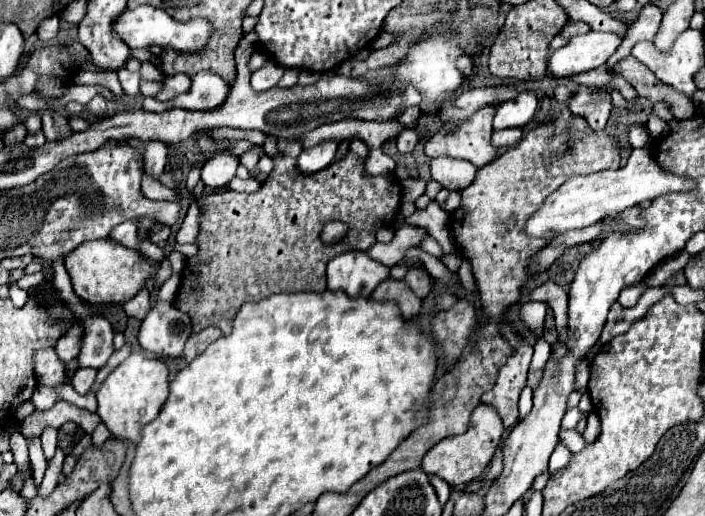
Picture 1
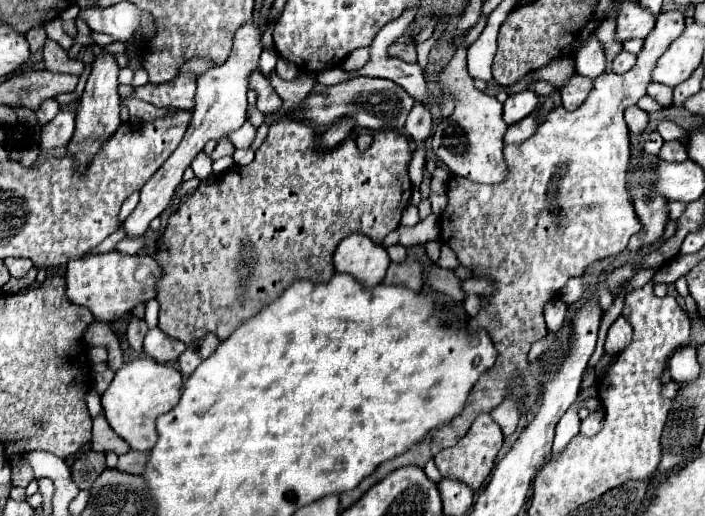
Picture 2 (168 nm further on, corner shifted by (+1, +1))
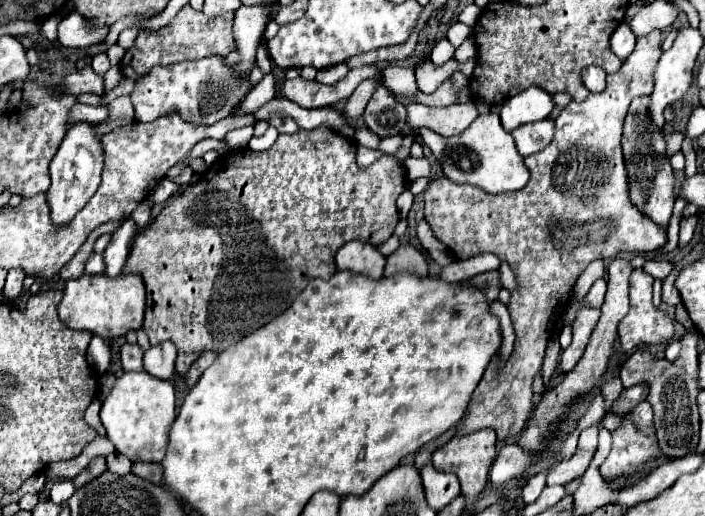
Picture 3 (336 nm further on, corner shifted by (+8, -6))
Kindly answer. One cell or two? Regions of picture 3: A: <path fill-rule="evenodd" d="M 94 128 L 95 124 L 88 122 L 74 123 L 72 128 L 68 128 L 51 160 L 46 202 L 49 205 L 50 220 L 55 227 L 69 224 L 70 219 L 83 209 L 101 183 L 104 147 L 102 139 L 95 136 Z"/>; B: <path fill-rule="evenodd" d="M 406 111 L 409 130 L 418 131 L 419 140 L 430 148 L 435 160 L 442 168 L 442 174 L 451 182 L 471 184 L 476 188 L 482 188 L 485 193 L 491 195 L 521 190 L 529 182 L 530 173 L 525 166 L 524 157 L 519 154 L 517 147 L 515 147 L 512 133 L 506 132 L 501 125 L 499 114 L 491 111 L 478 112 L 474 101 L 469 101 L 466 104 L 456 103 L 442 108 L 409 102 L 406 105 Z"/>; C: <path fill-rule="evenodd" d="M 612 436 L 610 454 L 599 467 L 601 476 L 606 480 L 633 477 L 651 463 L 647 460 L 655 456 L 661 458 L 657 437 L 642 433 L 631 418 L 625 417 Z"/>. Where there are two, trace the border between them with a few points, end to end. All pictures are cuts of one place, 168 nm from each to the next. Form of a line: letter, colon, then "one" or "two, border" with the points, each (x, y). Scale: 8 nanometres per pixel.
A: one
B: two, border (479, 112), (467, 127), (459, 133), (448, 137), (428, 128), (417, 130)
C: one

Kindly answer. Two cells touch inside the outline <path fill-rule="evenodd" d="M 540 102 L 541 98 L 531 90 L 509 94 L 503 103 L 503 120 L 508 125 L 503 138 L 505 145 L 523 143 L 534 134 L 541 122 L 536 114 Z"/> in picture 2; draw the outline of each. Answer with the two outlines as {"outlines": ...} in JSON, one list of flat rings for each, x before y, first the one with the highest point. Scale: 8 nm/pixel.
{"outlines":[[[524,90,515,94,509,94,506,102,503,103,503,120,506,125,518,123,531,113,536,113,541,98,531,90]],[[531,113,531,115,528,115,525,119,518,121,518,123,509,125,506,134,504,134,504,144,519,144,523,143,523,141,527,141,528,137,531,137,532,134,534,134,540,122,541,119,537,116,537,114]]]}

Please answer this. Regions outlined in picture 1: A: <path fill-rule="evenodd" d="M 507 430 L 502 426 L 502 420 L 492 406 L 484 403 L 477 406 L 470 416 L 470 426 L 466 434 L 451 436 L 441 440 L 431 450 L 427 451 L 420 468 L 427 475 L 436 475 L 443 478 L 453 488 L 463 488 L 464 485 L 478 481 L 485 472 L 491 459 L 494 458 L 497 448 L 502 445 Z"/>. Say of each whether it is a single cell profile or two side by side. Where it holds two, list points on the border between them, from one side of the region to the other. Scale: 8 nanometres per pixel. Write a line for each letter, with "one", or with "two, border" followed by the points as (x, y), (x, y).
A: one

